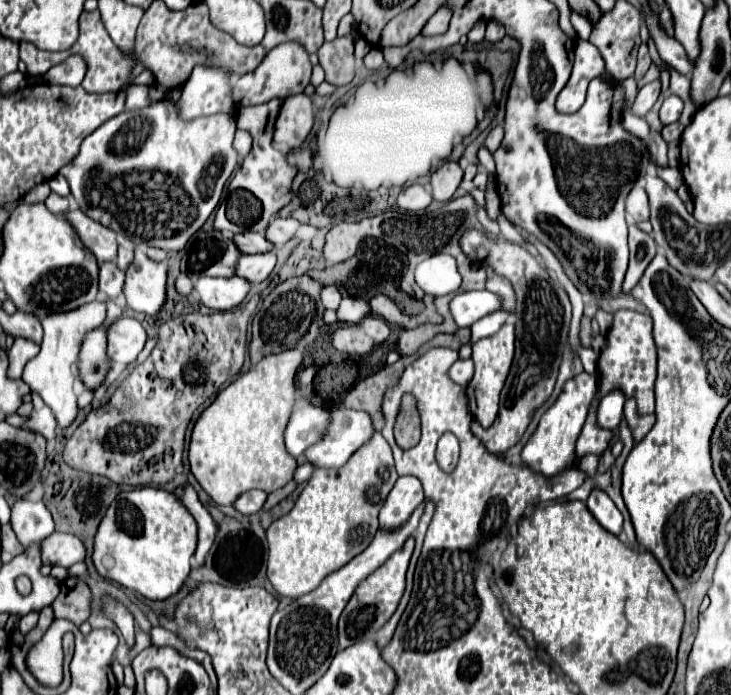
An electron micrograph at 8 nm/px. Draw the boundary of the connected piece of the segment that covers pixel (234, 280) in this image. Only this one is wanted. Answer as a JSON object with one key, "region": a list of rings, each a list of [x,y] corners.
{"region":[[[199,277],[193,283],[193,293],[201,301],[201,305],[215,311],[227,311],[237,307],[245,299],[249,289],[251,283],[241,277]]]}

